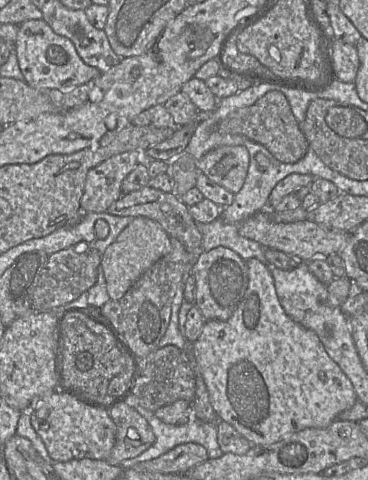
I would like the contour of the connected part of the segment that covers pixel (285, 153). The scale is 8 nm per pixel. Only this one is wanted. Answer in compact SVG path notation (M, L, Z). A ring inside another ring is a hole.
M269 91L253 105L229 113L216 124L221 134L243 135L266 147L280 162L295 163L305 156L309 144L299 128L286 96L280 91Z

